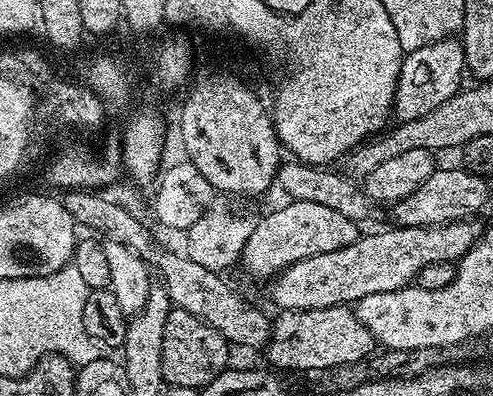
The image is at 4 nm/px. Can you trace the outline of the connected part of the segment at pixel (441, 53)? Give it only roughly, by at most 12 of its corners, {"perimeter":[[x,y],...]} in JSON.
{"perimeter":[[463,44],[404,53],[394,117],[417,120],[459,93]]}

